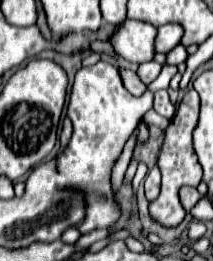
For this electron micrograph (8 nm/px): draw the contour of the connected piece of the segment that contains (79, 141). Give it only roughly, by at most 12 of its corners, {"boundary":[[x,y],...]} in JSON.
{"boundary":[[106,62],[80,68],[58,188],[86,202],[80,232],[120,218],[112,168],[152,92]]}

